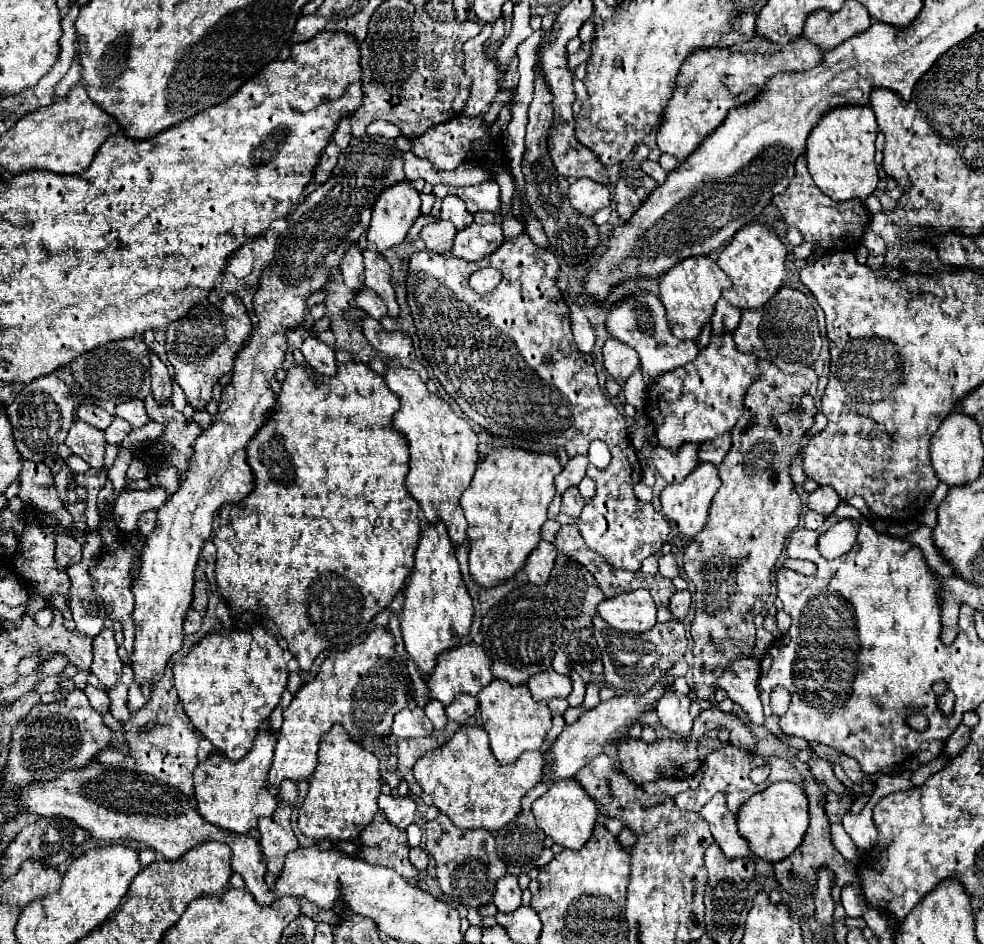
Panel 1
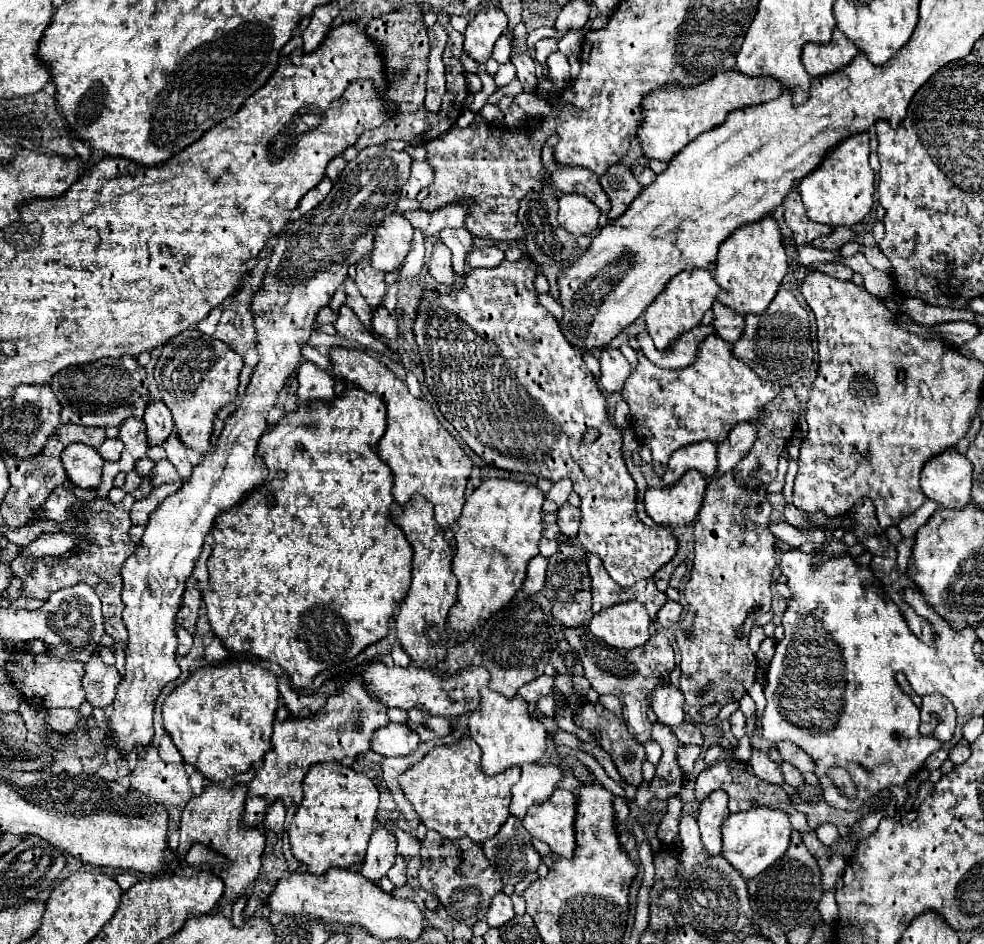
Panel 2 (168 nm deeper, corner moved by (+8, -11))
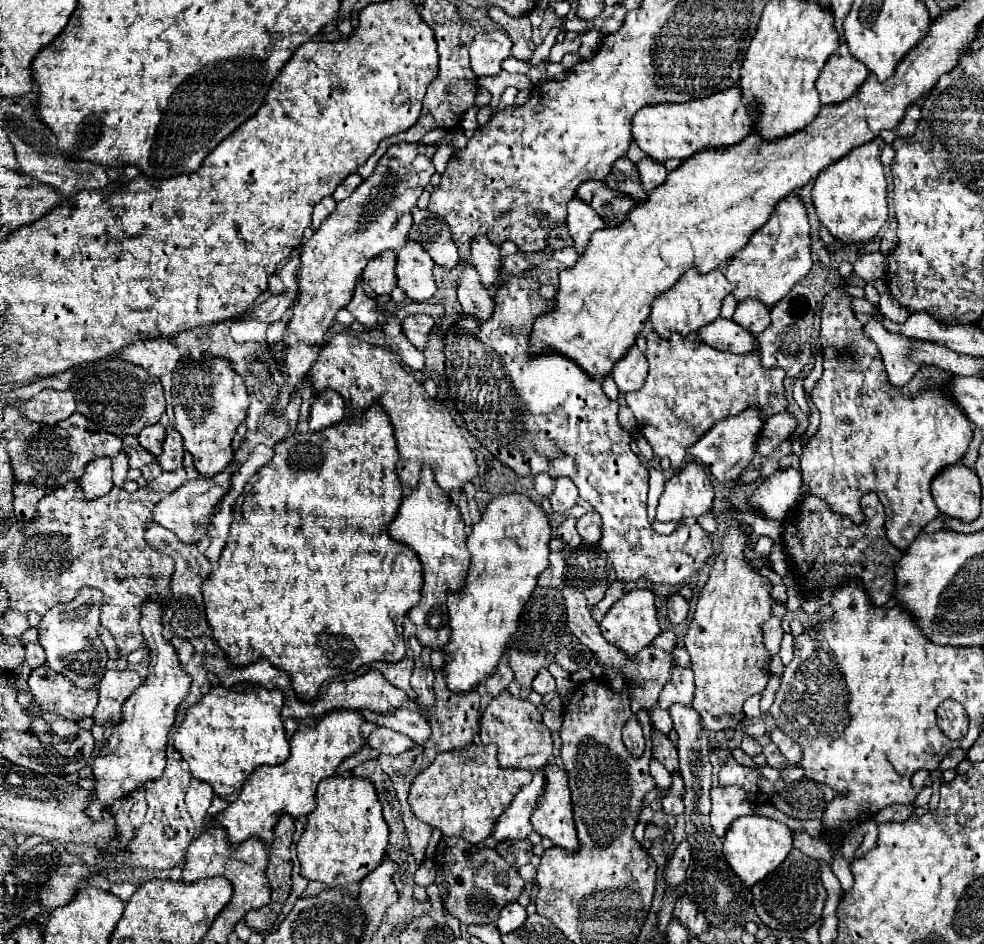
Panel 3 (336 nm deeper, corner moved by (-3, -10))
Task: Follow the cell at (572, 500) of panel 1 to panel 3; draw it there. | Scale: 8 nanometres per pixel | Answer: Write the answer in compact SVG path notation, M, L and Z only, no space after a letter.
M595 511L585 513L577 519L577 531L585 543L597 543L601 539L601 519Z

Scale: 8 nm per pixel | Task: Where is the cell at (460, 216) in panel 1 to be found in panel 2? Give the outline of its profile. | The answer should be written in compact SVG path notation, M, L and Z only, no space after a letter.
M446 228L446 232L442 232L440 240L450 248L452 252L452 266L454 272L458 276L464 276L468 272L468 262L466 256L472 250L474 242L472 242L472 234L466 228Z

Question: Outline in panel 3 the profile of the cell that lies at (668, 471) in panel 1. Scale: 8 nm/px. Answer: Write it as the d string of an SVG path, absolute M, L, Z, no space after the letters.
M751 407L737 417L729 417L725 421L715 423L693 447L689 447L687 453L693 461L709 467L717 481L735 481L739 477L739 473L753 459L755 441L757 441L757 435L759 435L761 427L763 427L763 417L759 415L757 409Z

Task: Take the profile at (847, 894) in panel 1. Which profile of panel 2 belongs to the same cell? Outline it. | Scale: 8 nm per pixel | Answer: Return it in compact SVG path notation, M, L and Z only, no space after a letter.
M836 890L824 892L822 900L818 902L818 912L822 914L822 918L824 918L826 924L832 924L832 916L836 916L836 910L838 910L836 900L834 900L834 894L836 894Z

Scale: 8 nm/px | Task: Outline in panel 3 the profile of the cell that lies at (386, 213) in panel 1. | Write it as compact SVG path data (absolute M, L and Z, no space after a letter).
M409 239L407 245L397 251L397 287L401 287L409 299L429 299L435 293L433 267L435 263L429 253Z

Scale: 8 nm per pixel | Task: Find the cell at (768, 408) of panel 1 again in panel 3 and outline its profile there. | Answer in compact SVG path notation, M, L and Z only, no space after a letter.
M735 521L735 525L731 525L721 539L721 551L715 557L713 569L709 573L709 581L699 591L693 621L689 623L689 629L683 637L683 645L691 655L691 669L695 673L693 709L701 715L703 727L707 727L711 731L723 731L723 729L737 727L741 713L743 713L745 699L761 693L769 681L771 655L763 645L763 635L761 635L759 625L771 617L771 605L773 605L771 589L773 589L773 585L745 557L745 551L751 547L753 547L751 527Z

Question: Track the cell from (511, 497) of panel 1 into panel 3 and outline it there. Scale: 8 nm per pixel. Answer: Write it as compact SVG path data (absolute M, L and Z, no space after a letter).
M505 493L489 501L481 519L467 537L471 567L467 583L447 599L451 639L445 647L447 687L451 691L471 691L485 675L497 671L497 663L509 645L509 635L517 631L523 605L537 585L537 577L549 567L551 525L547 513L527 495Z

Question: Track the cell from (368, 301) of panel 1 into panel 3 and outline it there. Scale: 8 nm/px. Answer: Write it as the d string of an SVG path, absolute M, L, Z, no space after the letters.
M415 313L415 315L407 315L401 323L403 335L409 339L409 343L413 343L417 349L425 349L427 347L427 333L433 329L435 321L433 317L425 315L425 313Z

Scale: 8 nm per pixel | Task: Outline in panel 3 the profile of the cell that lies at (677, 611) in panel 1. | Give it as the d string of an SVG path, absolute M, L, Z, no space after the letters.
M679 593L671 595L665 607L667 607L667 617L669 617L669 621L671 621L673 625L683 623L685 617L687 617L687 613L689 613L689 603L687 603Z

